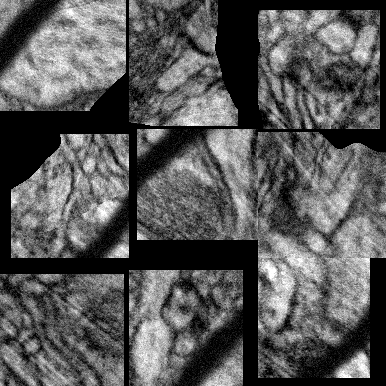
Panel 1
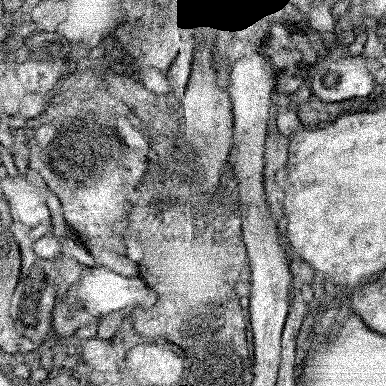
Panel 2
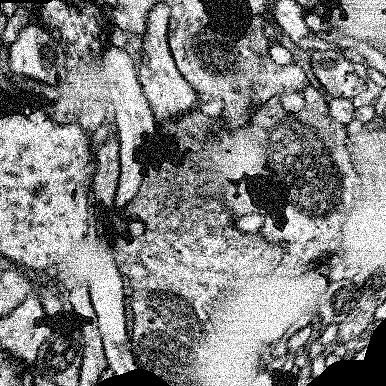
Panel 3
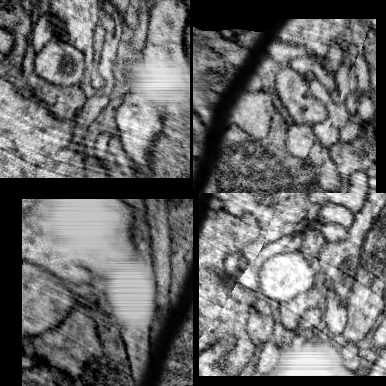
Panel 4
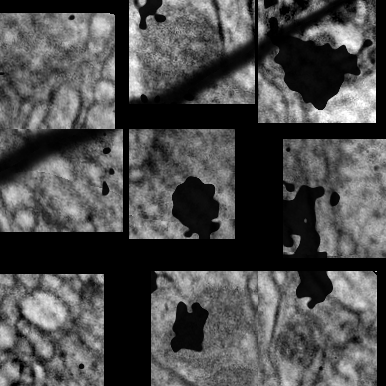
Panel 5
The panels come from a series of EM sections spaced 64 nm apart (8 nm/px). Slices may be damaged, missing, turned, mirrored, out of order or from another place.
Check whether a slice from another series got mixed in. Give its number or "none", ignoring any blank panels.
none

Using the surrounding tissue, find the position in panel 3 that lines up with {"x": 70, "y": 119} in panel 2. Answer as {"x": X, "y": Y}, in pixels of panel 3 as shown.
{"x": 309, "y": 129}

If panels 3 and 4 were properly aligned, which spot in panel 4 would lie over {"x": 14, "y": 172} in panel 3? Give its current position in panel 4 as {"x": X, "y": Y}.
{"x": 5, "y": 157}

